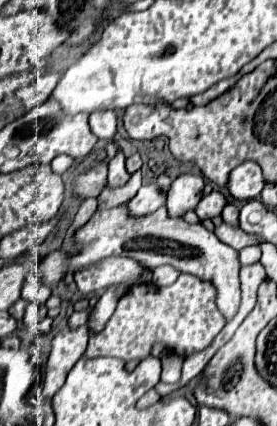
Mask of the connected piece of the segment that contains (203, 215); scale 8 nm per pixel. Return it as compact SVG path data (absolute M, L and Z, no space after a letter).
M211 191L209 195L205 195L201 199L201 203L197 205L195 213L197 217L203 221L203 219L213 219L217 215L221 215L223 207L227 205L227 197L221 193L221 191Z

